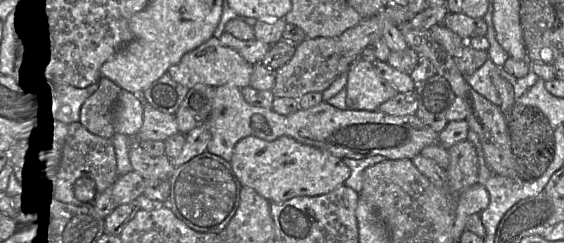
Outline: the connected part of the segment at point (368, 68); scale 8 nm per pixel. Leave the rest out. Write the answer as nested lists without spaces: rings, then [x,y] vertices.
[[[363,59],[348,72],[346,90],[347,107],[352,110],[367,111],[379,110],[379,106],[382,103],[391,99],[398,93],[390,83],[388,83],[378,74],[374,63],[365,61]]]

